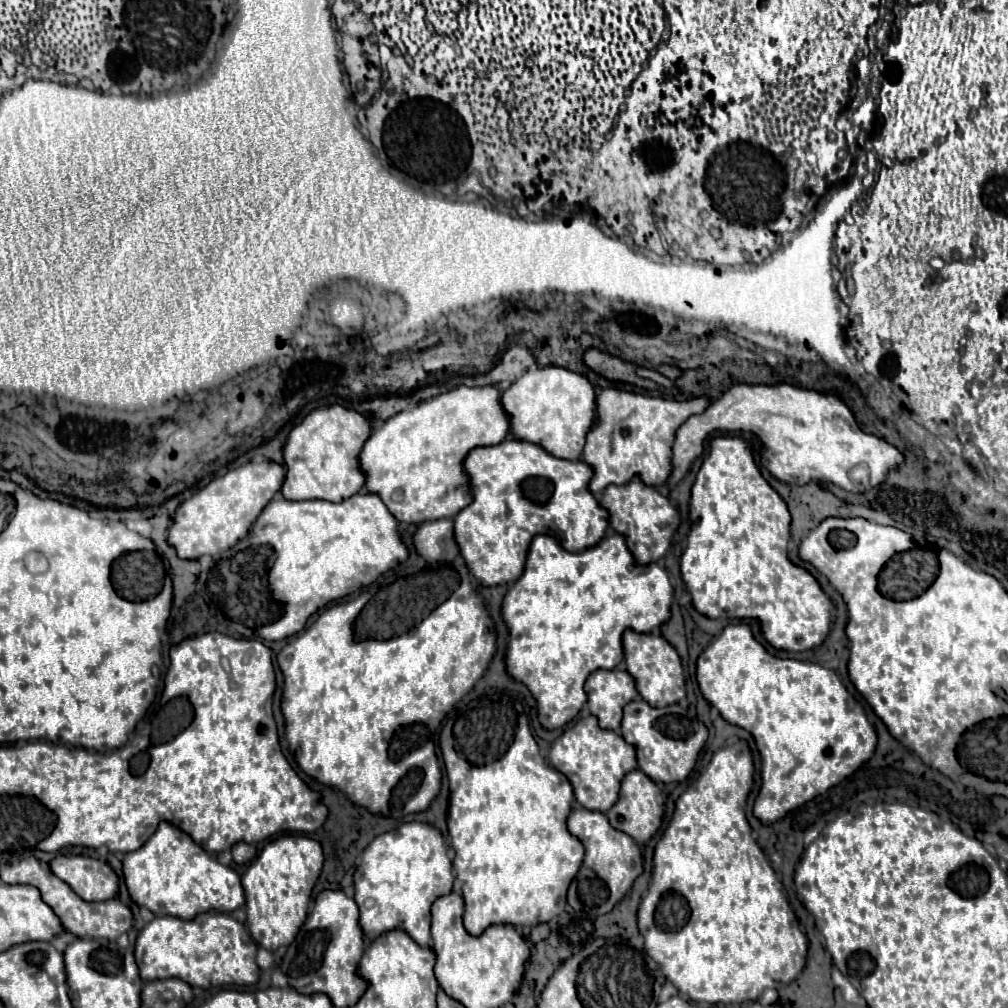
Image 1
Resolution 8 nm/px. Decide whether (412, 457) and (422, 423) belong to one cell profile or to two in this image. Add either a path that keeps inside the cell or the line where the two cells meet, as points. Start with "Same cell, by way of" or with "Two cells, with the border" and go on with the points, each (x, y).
Same cell, by way of (417, 440)

